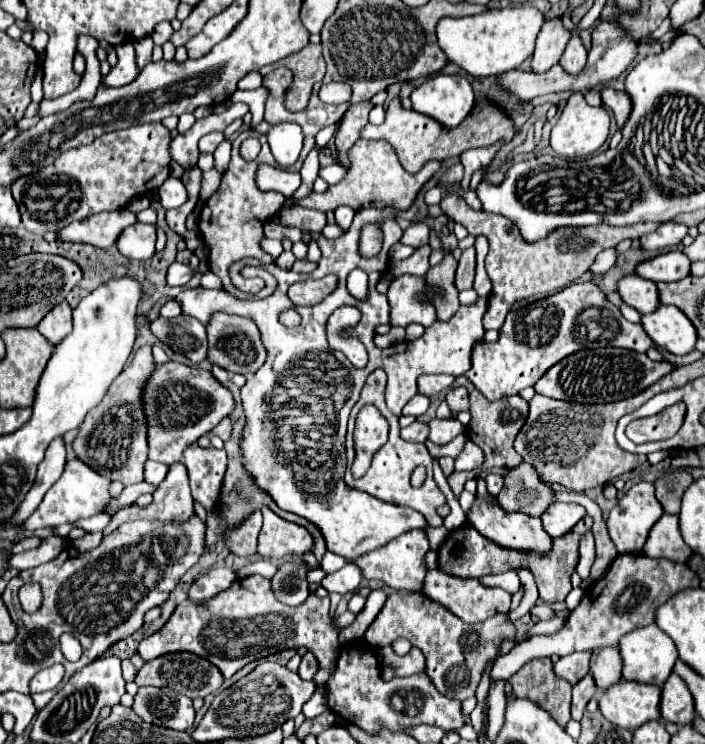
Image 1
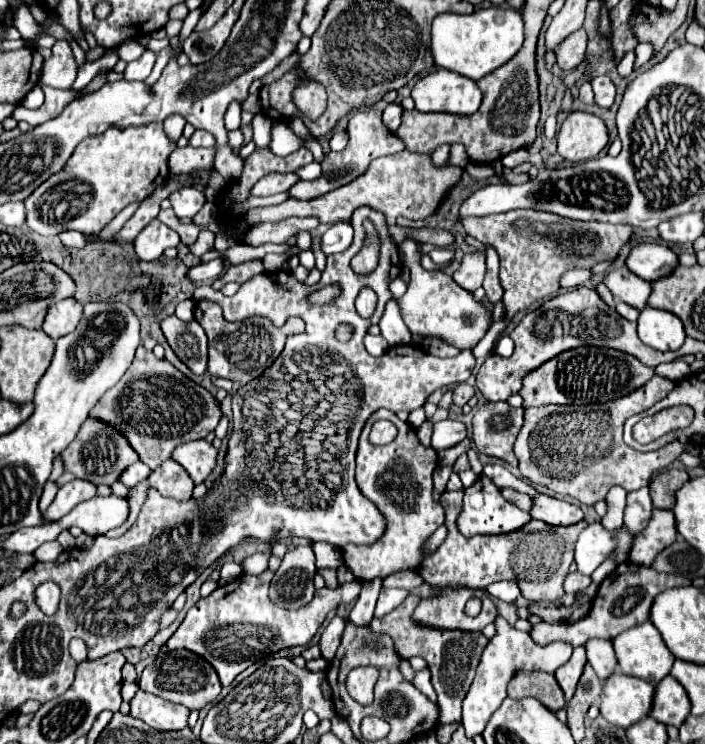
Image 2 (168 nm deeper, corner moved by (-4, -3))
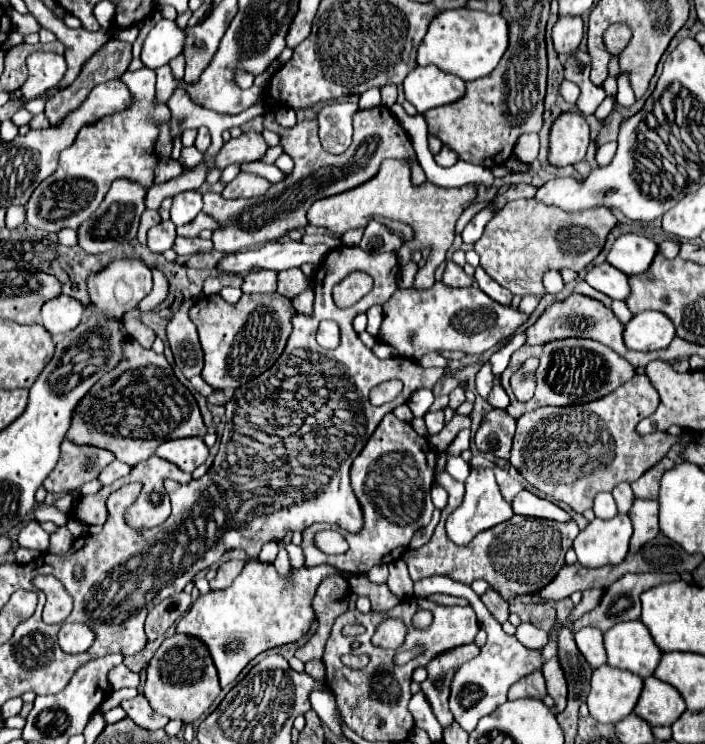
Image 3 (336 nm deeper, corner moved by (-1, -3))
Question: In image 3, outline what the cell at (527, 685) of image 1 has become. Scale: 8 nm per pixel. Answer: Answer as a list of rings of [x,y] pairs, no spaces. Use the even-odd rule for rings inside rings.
[[[537,670],[533,674],[529,674],[529,676],[523,676],[521,680],[517,680],[509,688],[507,696],[509,696],[509,700],[517,700],[517,698],[537,698],[537,700],[543,700],[547,696],[543,674]]]

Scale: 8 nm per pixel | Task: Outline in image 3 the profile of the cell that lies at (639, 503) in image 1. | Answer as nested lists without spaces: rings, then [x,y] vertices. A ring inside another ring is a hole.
[[[619,484],[613,490],[613,498],[615,498],[617,508],[619,508],[621,514],[627,514],[631,510],[631,504],[635,502],[635,494],[631,492],[631,486],[629,484]]]

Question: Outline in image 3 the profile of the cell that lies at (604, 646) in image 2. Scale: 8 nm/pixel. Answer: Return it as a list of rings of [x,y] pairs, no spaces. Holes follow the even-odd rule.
[[[583,628],[575,634],[575,642],[579,652],[585,656],[585,660],[591,664],[591,668],[599,668],[607,662],[605,646],[603,646],[603,634],[597,628]]]

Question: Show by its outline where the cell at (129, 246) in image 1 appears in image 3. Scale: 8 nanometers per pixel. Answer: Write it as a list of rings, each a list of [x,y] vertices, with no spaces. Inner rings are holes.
[[[165,220],[149,230],[147,248],[155,254],[163,254],[173,246],[173,240],[175,240],[175,224],[171,220]]]

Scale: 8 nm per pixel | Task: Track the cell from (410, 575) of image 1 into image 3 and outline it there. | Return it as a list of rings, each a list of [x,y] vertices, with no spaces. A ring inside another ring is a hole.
[[[387,414],[351,466],[351,486],[365,516],[361,532],[349,534],[337,530],[347,540],[349,550],[343,556],[327,556],[315,546],[315,534],[323,530],[323,524],[313,524],[303,532],[301,548],[305,552],[305,566],[331,564],[341,572],[367,574],[375,564],[391,564],[399,560],[409,550],[415,532],[431,522],[433,502],[429,492],[435,482],[435,460],[437,454],[429,446],[427,438],[419,436],[409,422]]]

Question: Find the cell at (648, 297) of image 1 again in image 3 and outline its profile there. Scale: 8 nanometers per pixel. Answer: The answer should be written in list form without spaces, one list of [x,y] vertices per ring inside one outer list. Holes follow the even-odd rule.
[[[603,262],[599,266],[593,266],[587,272],[585,280],[587,280],[589,286],[593,286],[595,290],[607,294],[613,300],[625,300],[631,294],[629,278],[607,262]]]

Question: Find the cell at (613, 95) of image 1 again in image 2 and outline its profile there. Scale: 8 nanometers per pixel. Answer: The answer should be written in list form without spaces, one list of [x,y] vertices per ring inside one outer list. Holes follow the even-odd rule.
[[[596,76],[590,80],[592,88],[594,88],[594,102],[602,108],[610,108],[614,104],[614,96],[616,96],[616,88],[612,84],[612,80],[608,76]]]

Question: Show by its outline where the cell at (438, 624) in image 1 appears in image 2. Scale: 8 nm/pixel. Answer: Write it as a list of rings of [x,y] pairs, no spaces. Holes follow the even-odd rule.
[[[410,594],[396,610],[392,610],[390,614],[382,618],[374,618],[370,622],[370,628],[374,632],[390,634],[402,658],[420,656],[428,662],[428,668],[432,672],[432,686],[438,694],[438,708],[440,708],[436,726],[440,728],[446,724],[456,724],[460,722],[460,716],[462,716],[462,696],[466,696],[466,688],[470,688],[470,680],[474,678],[478,660],[488,644],[488,638],[482,632],[462,632],[462,630],[442,632],[434,628],[422,628],[412,622],[412,612],[416,604],[418,604],[418,596]]]

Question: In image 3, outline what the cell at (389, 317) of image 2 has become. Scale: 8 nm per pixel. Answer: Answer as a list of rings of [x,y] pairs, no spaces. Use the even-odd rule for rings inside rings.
[[[371,306],[367,310],[367,318],[369,318],[367,332],[373,334],[373,336],[379,336],[379,328],[381,328],[381,322],[383,322],[383,310],[381,310],[381,306]]]

